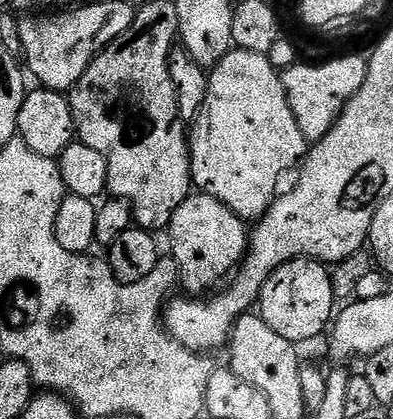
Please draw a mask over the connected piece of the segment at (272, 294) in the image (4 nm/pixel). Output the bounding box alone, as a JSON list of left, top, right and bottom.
[260,257,336,343]

